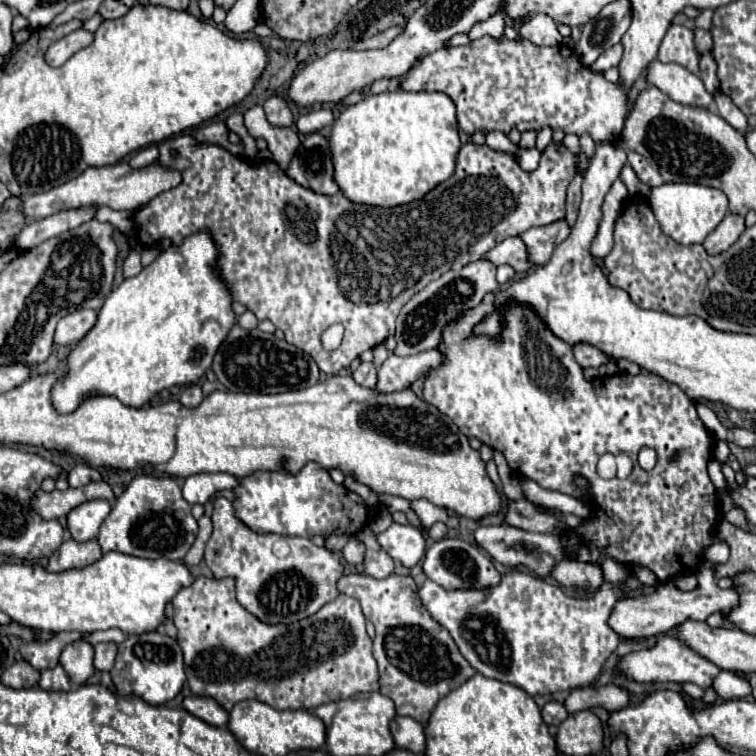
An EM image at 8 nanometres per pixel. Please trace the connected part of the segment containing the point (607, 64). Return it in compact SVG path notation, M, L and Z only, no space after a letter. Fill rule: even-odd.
M620 44L612 46L610 50L604 50L596 60L596 72L606 72L608 68L618 66L620 58L622 58L622 46Z

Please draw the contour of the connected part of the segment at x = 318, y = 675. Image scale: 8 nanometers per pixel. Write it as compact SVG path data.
M198 576L192 586L182 588L172 604L174 604L174 624L178 628L178 644L184 652L184 664L186 664L186 678L190 684L190 690L194 696L210 696L214 698L220 706L222 702L242 702L246 698L258 698L260 702L266 702L270 706L274 706L276 710L314 710L324 702L334 702L334 700L342 700L342 698L350 698L358 692L376 692L378 690L378 670L376 670L376 660L372 656L372 640L366 632L366 618L362 614L362 608L358 606L356 598L350 598L346 594L340 594L334 602L328 602L326 606L322 606L314 616L308 616L300 622L294 624L266 624L260 622L254 614L250 614L234 596L234 578L208 578L208 576Z

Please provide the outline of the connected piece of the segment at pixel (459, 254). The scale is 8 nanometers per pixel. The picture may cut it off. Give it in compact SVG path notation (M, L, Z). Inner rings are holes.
M190 134L172 136L160 142L158 148L158 162L180 170L184 180L174 190L158 194L158 198L136 210L134 218L138 222L140 242L154 246L160 238L170 238L172 244L180 244L192 230L208 228L222 254L218 258L218 272L230 286L234 298L252 310L258 320L270 320L280 328L286 334L286 342L310 354L326 374L348 370L356 356L394 336L402 306L418 290L450 270L456 258L460 258L460 268L464 268L494 248L494 240L502 242L532 226L564 220L566 190L576 176L576 154L564 144L550 142L542 152L538 168L526 172L514 154L468 140L460 148L454 176L416 202L378 208L350 202L342 192L334 196L316 194L288 178L272 160L248 162L228 154L220 146L198 146ZM336 322L346 330L344 340L338 350L326 352L320 344L320 334Z

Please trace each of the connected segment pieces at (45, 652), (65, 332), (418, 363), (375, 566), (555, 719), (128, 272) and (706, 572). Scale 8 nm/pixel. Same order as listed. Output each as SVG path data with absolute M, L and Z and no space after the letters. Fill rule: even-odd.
M62 632L48 642L24 642L20 644L20 656L26 658L26 662L30 662L32 666L38 666L38 670L46 670L58 664L64 646L80 638L84 638L82 632Z
M76 310L74 314L68 314L58 322L54 342L60 346L74 346L82 342L82 338L94 328L96 320L98 314L94 310Z
M436 348L418 352L414 356L396 356L390 354L386 362L378 370L378 382L376 392L378 394L390 394L410 388L418 378L426 378L430 372L434 372L438 366L442 366L446 356Z
M364 526L360 532L356 532L356 536L366 546L364 572L372 578L388 578L390 574L394 574L394 560L390 558L390 554L386 554L386 550L382 550L382 546L378 546L376 536L372 536L372 534L366 536L366 528L368 526Z
M548 702L542 708L542 718L544 718L546 724L556 724L558 726L566 716L568 716L568 710L560 702Z
M134 250L134 252L126 258L126 262L124 262L124 276L126 276L126 278L130 278L130 276L138 274L140 270L142 270L142 264L140 264L140 254Z
M704 566L698 572L698 586L692 592L682 592L674 586L674 582L664 582L658 584L654 592L644 592L640 596L624 598L618 602L614 614L610 616L608 624L610 628L622 636L622 638L650 638L650 636L660 636L670 632L672 628L680 626L686 620L706 620L710 614L720 612L720 614L730 614L736 606L740 604L740 594L736 588L722 590L716 586L716 578L708 566Z

